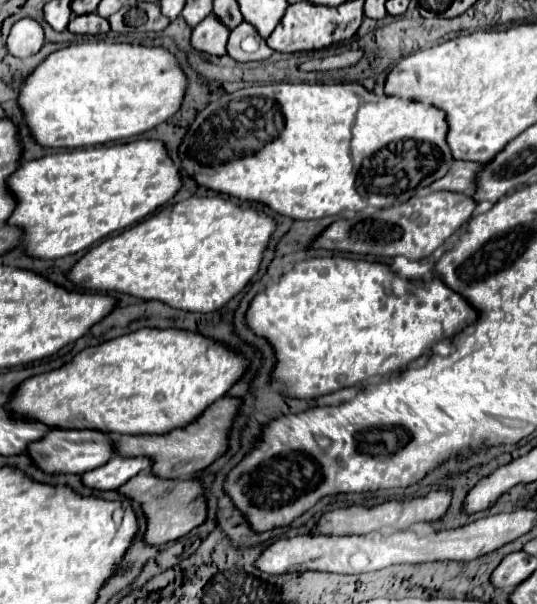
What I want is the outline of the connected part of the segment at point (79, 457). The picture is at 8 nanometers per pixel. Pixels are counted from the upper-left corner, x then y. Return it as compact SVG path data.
M52 429L46 437L28 447L36 465L48 473L86 473L106 461L112 453L112 437L98 429Z

